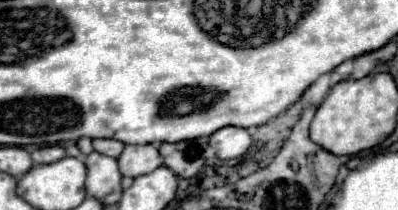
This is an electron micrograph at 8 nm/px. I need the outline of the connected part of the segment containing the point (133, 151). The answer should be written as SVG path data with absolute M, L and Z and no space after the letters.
M126 145L118 157L118 165L122 175L138 177L162 167L162 157L154 145Z

